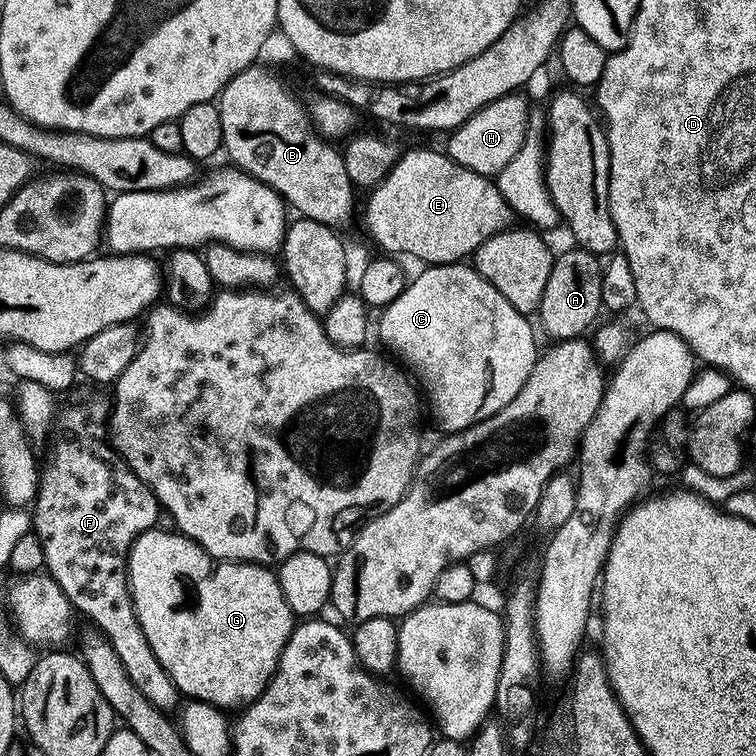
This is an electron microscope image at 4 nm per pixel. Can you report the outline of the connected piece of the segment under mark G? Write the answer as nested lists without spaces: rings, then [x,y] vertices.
[[[175,530],[160,531],[143,532],[132,543],[132,549],[128,552],[128,567],[126,569],[128,591],[132,594],[132,605],[136,611],[138,622],[142,626],[142,634],[146,634],[146,642],[150,642],[150,650],[154,650],[158,662],[162,662],[166,674],[170,674],[170,678],[176,684],[176,689],[185,697],[213,704],[221,710],[236,707],[239,709],[241,706],[251,704],[253,700],[257,700],[262,695],[265,686],[272,681],[282,650],[294,627],[294,617],[282,594],[279,575],[271,567],[263,564],[239,564],[237,560],[216,560],[206,550],[202,550],[202,546],[195,544],[189,536],[181,536]]]

